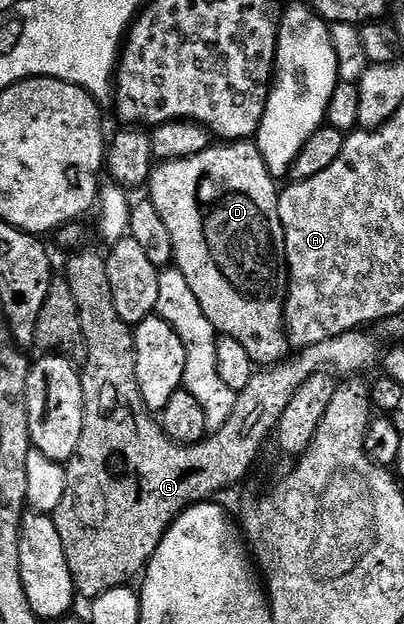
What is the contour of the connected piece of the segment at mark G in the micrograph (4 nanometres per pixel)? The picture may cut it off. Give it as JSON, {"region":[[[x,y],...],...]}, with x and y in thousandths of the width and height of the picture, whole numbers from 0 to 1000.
{"region":[[[198,397],[186,402],[188,407],[168,420],[168,439],[163,450],[173,455],[173,468],[183,468],[183,481],[198,495],[198,518],[203,519],[203,532],[208,535],[205,553],[218,554],[218,575],[210,577],[203,604],[203,628],[208,630],[208,678],[203,679],[203,705],[193,705],[193,718],[188,729],[163,742],[168,755],[168,774],[163,776],[163,795],[153,795],[153,808],[144,808],[144,814],[134,819],[134,829],[144,840],[144,859],[153,859],[153,875],[163,885],[163,897],[171,899],[173,917],[181,920],[181,933],[188,938],[191,954],[200,960],[235,962],[243,955],[252,955],[262,949],[272,949],[295,939],[314,939],[334,934],[339,928],[354,921],[366,901],[381,891],[381,885],[391,878],[391,872],[411,859],[411,853],[426,843],[426,838],[465,816],[478,806],[502,804],[507,801],[532,800],[535,792],[545,792],[552,785],[564,785],[572,779],[584,779],[614,758],[624,753],[624,745],[644,734],[644,726],[653,721],[653,713],[668,708],[668,704],[683,694],[683,683],[698,673],[698,660],[708,660],[708,647],[718,647],[718,641],[728,641],[728,628],[738,628],[738,622],[748,622],[748,615],[757,615],[757,609],[767,609],[767,603],[780,599],[824,599],[842,609],[871,609],[884,603],[901,603],[908,593],[921,593],[928,587],[938,588],[946,580],[946,559],[941,561],[941,542],[911,526],[869,529],[847,538],[827,538],[817,545],[797,545],[797,551],[777,551],[775,554],[755,554],[740,563],[743,567],[725,577],[705,577],[686,582],[681,587],[644,590],[626,598],[624,607],[587,630],[584,646],[579,647],[579,660],[569,660],[569,673],[559,673],[559,679],[550,679],[550,686],[540,686],[532,692],[517,694],[502,708],[488,708],[485,713],[460,716],[448,715],[443,708],[428,705],[403,683],[381,668],[379,659],[366,655],[351,635],[351,622],[342,615],[342,583],[337,582],[337,537],[329,524],[317,522],[302,513],[302,506],[292,506],[292,494],[282,494],[282,474],[272,468],[272,442],[262,436],[265,412],[255,405],[245,407],[238,401],[208,401]]]}

